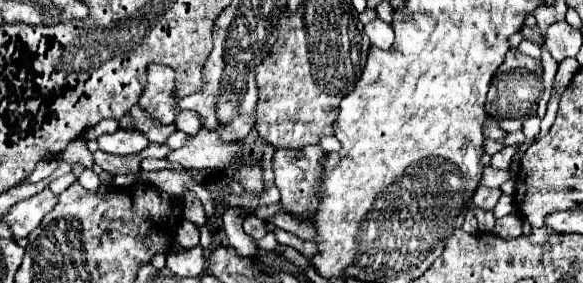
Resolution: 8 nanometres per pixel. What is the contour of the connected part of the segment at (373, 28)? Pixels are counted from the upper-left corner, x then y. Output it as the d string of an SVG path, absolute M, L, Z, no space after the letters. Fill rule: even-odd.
M380 18L368 22L368 24L364 26L364 32L368 34L370 44L376 46L376 48L382 48L382 50L390 48L390 44L392 44L392 40L394 40L394 32L392 32L390 24L382 22Z

